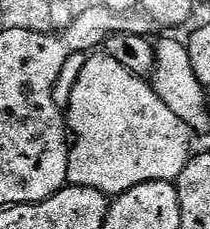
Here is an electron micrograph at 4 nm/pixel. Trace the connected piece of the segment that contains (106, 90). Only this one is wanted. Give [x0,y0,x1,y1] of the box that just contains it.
[65,51,193,197]

